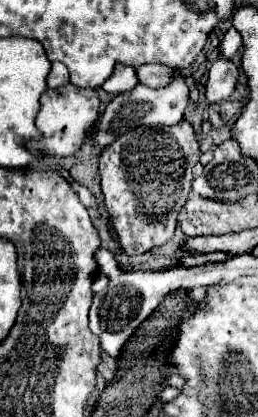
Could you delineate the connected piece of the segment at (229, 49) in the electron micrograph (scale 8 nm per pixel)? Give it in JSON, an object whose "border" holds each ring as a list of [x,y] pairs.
{"border":[[[230,26],[228,32],[226,32],[224,38],[222,38],[222,46],[220,46],[222,56],[224,56],[224,58],[232,58],[232,56],[238,52],[240,46],[242,46],[242,38],[238,36],[238,30]]]}

